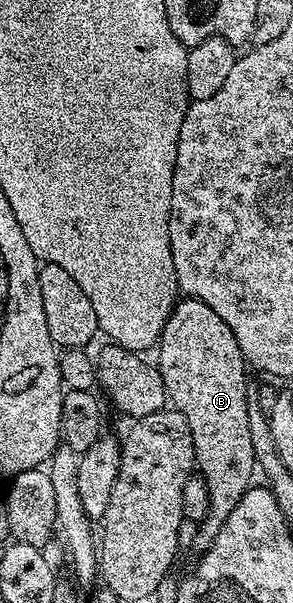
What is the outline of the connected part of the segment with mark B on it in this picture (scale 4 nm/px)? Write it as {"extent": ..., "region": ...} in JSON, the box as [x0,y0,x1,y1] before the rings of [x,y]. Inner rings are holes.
{"extent":[156,298,256,510],"region":[[[189,298],[179,299],[174,306],[173,314],[158,340],[156,363],[164,378],[166,399],[175,412],[184,414],[184,422],[188,422],[188,430],[192,430],[192,446],[194,447],[194,463],[197,475],[204,478],[208,485],[208,498],[211,509],[229,510],[242,493],[248,491],[255,483],[256,465],[248,428],[248,402],[246,387],[248,385],[248,365],[242,357],[240,346],[236,346],[236,338],[232,330],[228,330],[224,318],[212,310],[212,306],[204,306],[204,302]]]}

